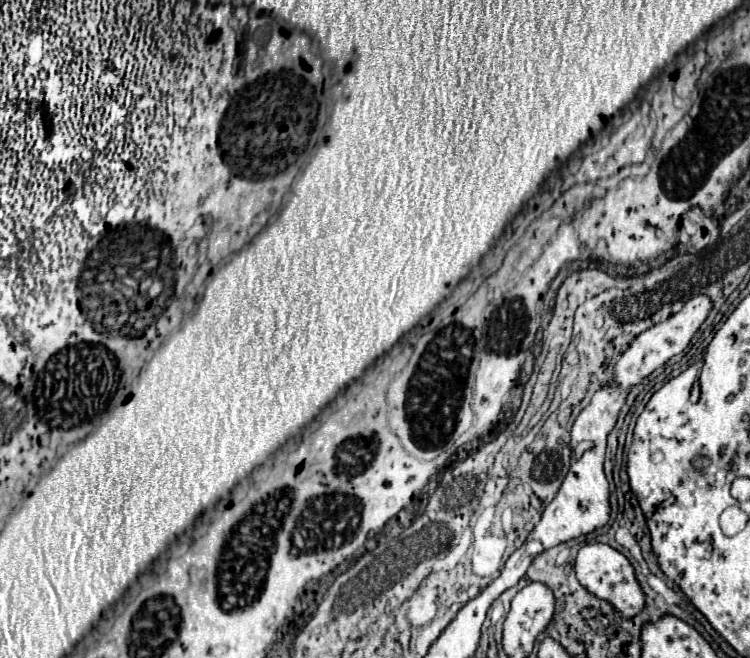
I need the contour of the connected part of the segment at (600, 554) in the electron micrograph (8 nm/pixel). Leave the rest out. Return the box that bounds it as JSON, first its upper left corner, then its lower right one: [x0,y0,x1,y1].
[576,544,644,616]

